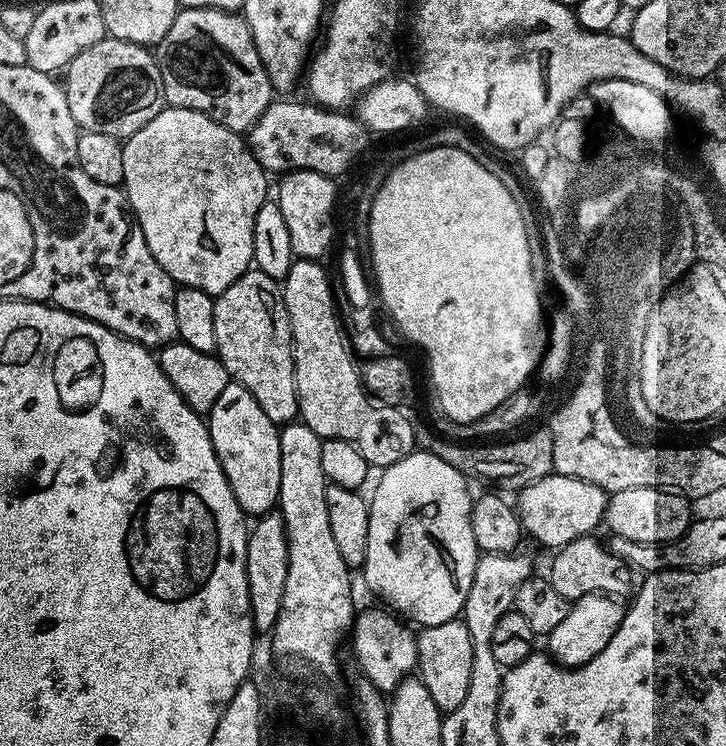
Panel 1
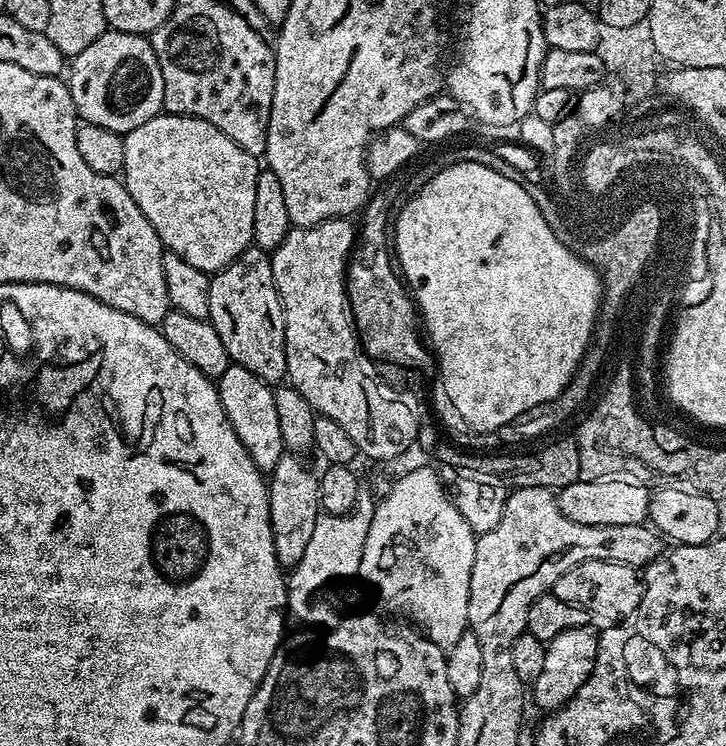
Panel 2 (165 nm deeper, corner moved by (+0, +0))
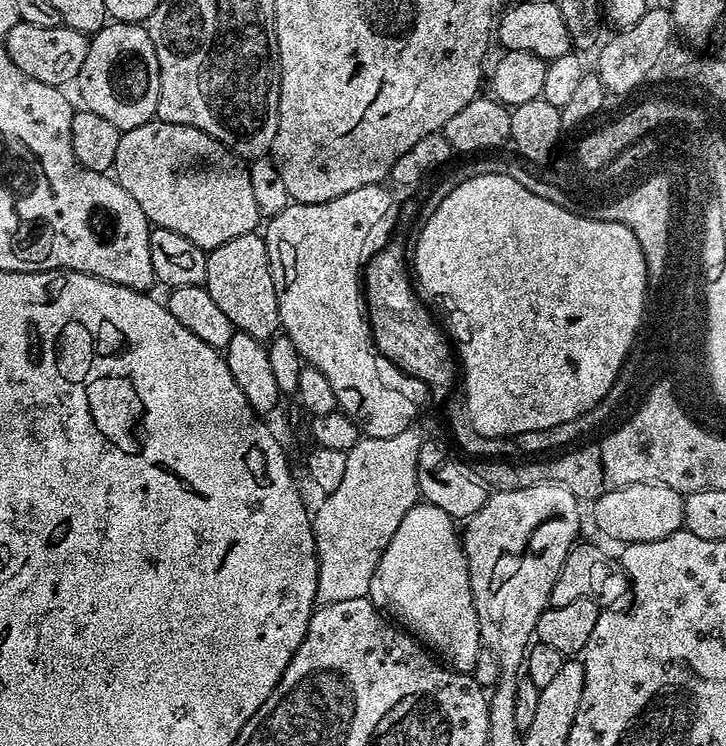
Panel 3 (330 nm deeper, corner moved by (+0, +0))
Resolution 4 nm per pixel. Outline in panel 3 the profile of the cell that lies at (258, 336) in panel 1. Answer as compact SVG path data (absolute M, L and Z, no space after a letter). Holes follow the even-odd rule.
M247 232L211 249L206 266L206 287L210 298L214 298L214 303L224 311L226 318L230 318L235 331L265 342L281 331L278 298L263 235Z

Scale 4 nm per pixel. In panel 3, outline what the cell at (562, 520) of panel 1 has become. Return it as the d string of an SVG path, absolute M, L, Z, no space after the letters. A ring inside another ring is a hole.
M627 484L621 488L608 488L591 505L592 520L600 532L605 532L612 540L620 540L621 545L634 542L654 542L684 528L684 496L665 484Z

